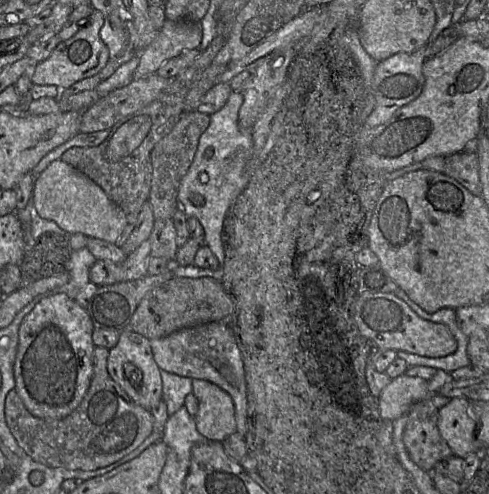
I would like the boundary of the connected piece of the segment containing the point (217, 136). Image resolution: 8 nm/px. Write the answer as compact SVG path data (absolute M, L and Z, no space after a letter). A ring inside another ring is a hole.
M232 91L225 105L217 112L209 115L210 123L200 136L194 160L180 182L178 203L187 218L196 218L204 229L204 244L209 247L218 260L216 270L199 268L195 265L171 265L174 277L180 278L212 278L221 282L223 277L224 248L221 239L224 218L249 182L251 173L247 162L253 154L253 138L251 129L241 129L238 124L238 113L243 103L240 92ZM191 193L203 197L201 206L194 206L189 200Z

